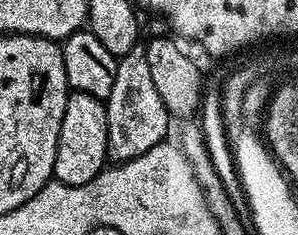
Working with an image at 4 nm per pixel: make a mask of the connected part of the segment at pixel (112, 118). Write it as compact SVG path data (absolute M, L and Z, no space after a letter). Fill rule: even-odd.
M137 42L125 55L118 58L115 82L105 104L110 154L117 153L121 155L119 157L127 154L142 155L168 138L171 115L159 91L155 89L144 42Z

